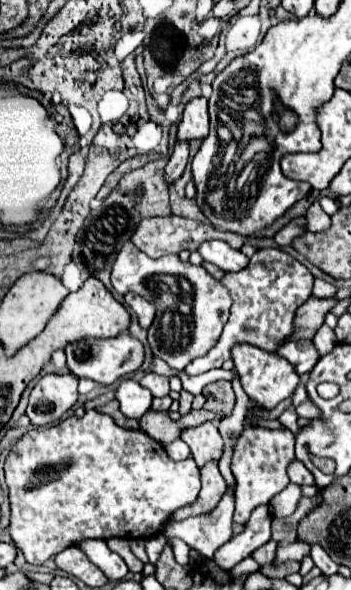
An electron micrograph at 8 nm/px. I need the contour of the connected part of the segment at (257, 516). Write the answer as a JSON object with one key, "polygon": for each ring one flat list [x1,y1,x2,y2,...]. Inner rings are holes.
{"polygon":[[260,505,252,511,250,521,244,525,244,531,234,535,232,541,226,541,224,547,216,551,216,565,220,569,232,569,244,557,252,555,258,547,262,547,270,539,270,511,266,505]]}

